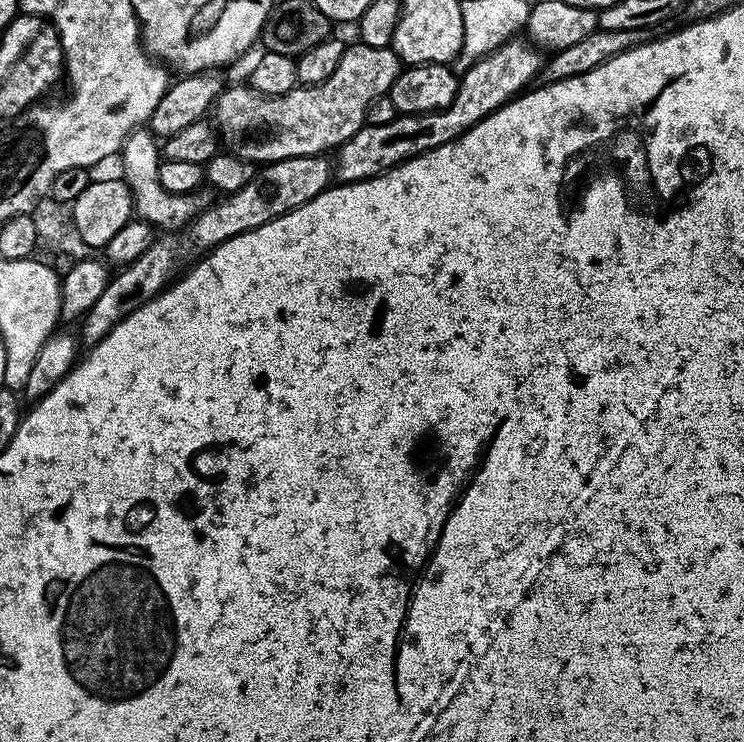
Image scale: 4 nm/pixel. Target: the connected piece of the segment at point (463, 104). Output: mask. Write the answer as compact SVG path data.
M527 39L509 40L486 54L486 58L474 62L470 70L462 73L459 77L460 85L454 94L454 102L450 102L448 108L417 116L398 114L394 122L386 122L382 126L368 124L352 135L335 149L335 179L345 184L352 184L356 180L369 180L370 177L380 176L406 160L413 160L438 146L446 146L446 142L457 140L482 118L507 104L517 94L523 93L539 77L541 67L541 53Z

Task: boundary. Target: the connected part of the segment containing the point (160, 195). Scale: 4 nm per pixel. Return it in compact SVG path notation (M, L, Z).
M141 126L136 128L124 140L124 145L121 146L118 153L118 161L120 160L120 168L122 179L132 191L132 206L135 215L141 220L148 221L156 230L180 230L185 227L195 217L196 213L201 211L202 203L200 204L199 195L189 194L187 196L179 196L170 190L166 190L162 186L162 182L158 178L158 170L162 163L162 152L158 147L157 137L149 131L147 127Z

